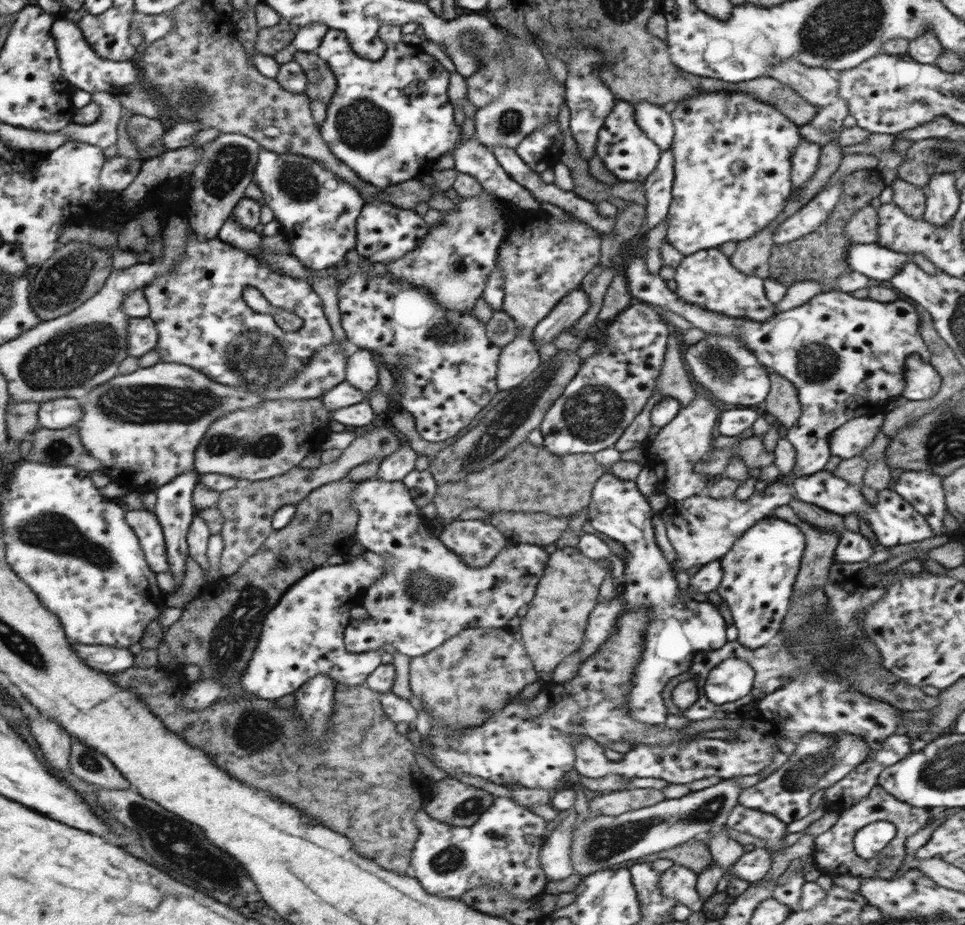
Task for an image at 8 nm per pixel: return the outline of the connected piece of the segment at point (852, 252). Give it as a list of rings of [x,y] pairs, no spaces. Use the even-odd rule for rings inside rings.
[[[852,244],[845,249],[850,270],[884,282],[894,278],[910,260],[904,253],[878,244]]]

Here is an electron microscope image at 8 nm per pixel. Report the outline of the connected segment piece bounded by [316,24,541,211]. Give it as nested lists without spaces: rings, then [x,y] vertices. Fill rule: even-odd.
[[[384,24],[378,29],[377,35],[378,38],[386,43],[385,53],[382,55],[382,58],[379,58],[377,61],[371,61],[367,58],[360,58],[358,53],[355,53],[354,49],[350,46],[349,40],[345,35],[345,32],[342,32],[342,30],[329,28],[325,32],[324,38],[322,38],[320,46],[316,50],[317,55],[322,60],[325,60],[328,64],[333,66],[337,80],[335,93],[330,99],[330,104],[327,105],[327,117],[324,119],[324,122],[319,125],[319,131],[321,132],[322,138],[325,140],[327,146],[330,147],[330,150],[334,153],[334,156],[338,157],[341,162],[344,162],[344,164],[350,167],[356,176],[362,180],[362,182],[368,182],[368,184],[374,185],[375,189],[386,190],[392,185],[402,184],[402,182],[415,179],[418,174],[423,173],[423,175],[426,175],[431,170],[431,166],[438,160],[438,158],[444,156],[446,152],[450,152],[452,150],[455,168],[458,173],[470,174],[470,176],[474,176],[474,178],[478,180],[478,183],[482,185],[482,189],[492,198],[512,205],[517,211],[540,211],[541,203],[532,196],[532,192],[530,192],[530,190],[526,190],[524,186],[521,186],[518,184],[518,182],[515,182],[503,170],[502,166],[500,166],[500,164],[496,161],[495,154],[492,150],[490,150],[490,148],[480,143],[479,140],[474,137],[466,140],[464,143],[460,142],[461,124],[454,118],[454,109],[451,104],[451,100],[447,95],[447,88],[451,73],[442,67],[442,65],[440,65],[440,63],[438,63],[434,57],[425,53],[424,50],[421,50],[419,45],[407,45],[406,43],[402,42],[403,35],[401,34],[400,26]]]

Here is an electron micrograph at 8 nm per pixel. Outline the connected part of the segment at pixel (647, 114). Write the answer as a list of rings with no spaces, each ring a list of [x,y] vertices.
[[[639,102],[634,108],[635,119],[642,132],[660,147],[661,152],[671,148],[675,137],[671,113],[652,102]]]

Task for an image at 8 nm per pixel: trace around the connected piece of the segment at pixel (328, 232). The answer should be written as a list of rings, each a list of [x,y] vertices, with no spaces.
[[[261,149],[256,168],[256,178],[262,194],[262,203],[274,211],[275,219],[281,226],[281,233],[290,242],[291,254],[294,255],[306,268],[312,270],[329,269],[338,263],[346,261],[346,253],[350,249],[356,248],[356,221],[365,206],[362,196],[354,186],[342,179],[338,175],[326,171],[320,163],[302,156],[286,152],[278,154],[274,151]]]

